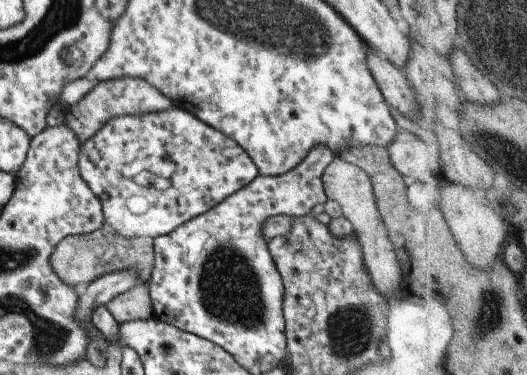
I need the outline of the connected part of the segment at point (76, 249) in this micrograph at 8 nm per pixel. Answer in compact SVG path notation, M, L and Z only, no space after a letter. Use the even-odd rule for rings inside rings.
M103 225L93 233L63 238L56 245L56 250L50 255L49 261L52 270L61 278L61 281L75 289L83 289L103 274L127 268L135 268L138 271L138 283L147 283L154 266L154 249L152 238L126 238L113 233L109 227Z

